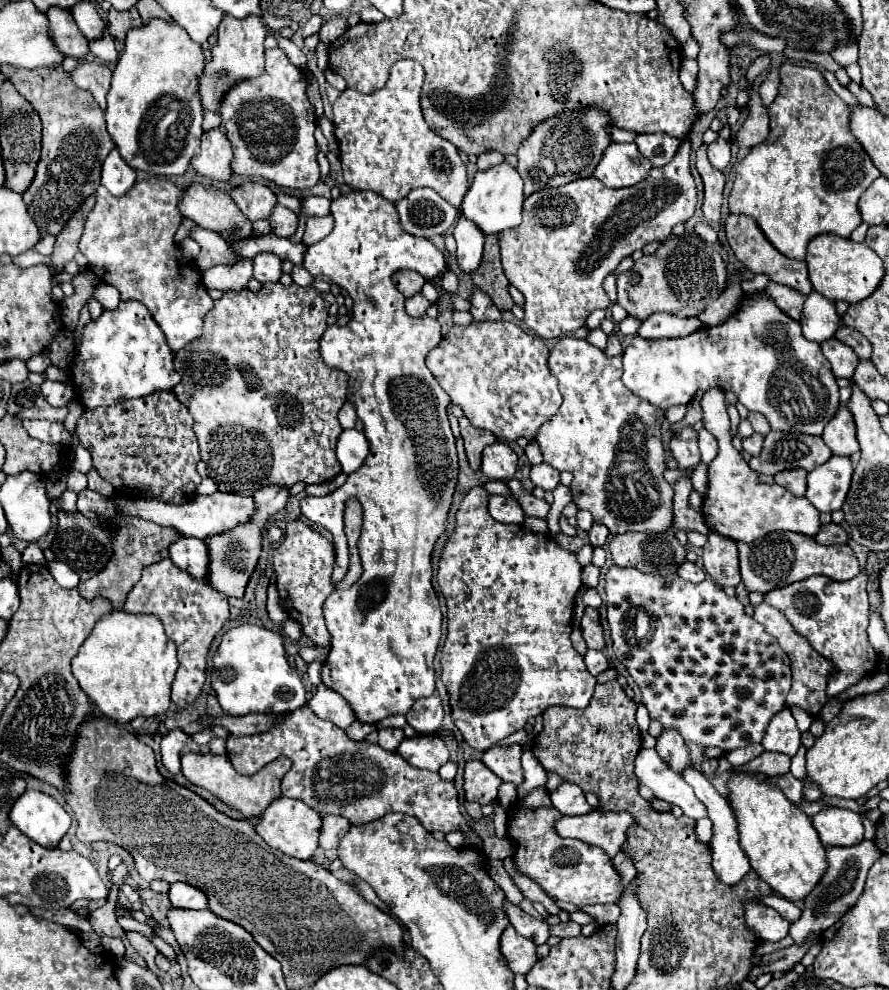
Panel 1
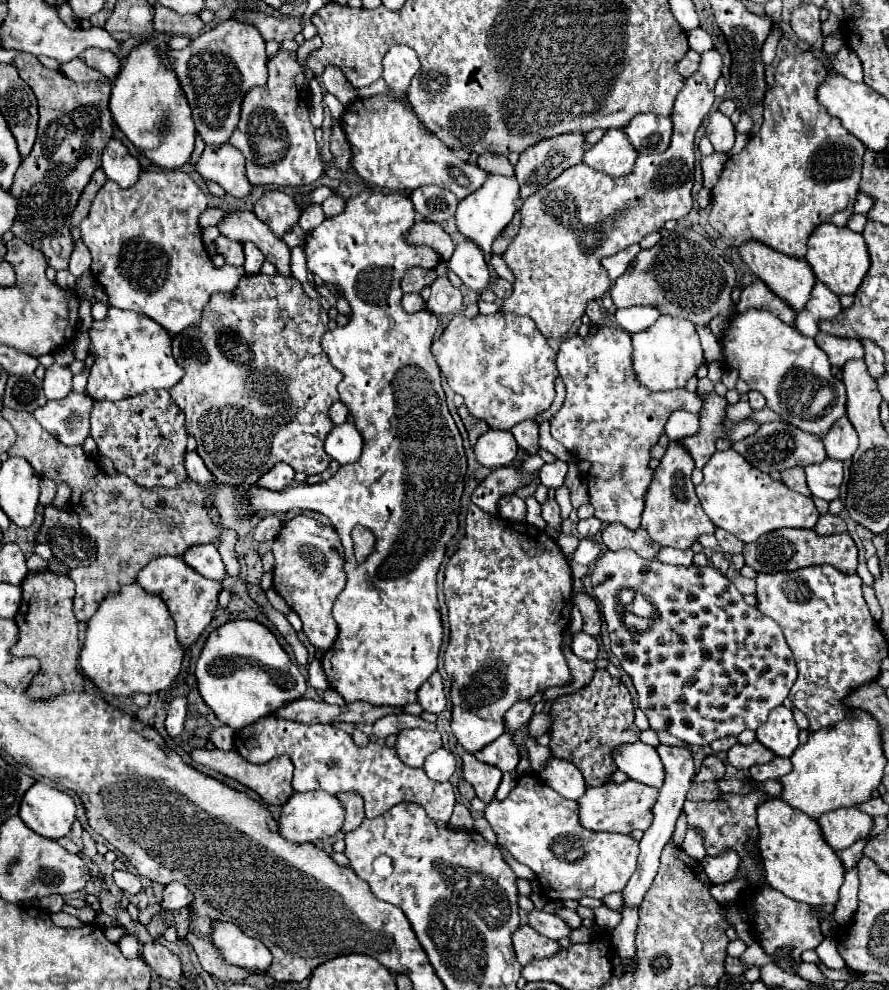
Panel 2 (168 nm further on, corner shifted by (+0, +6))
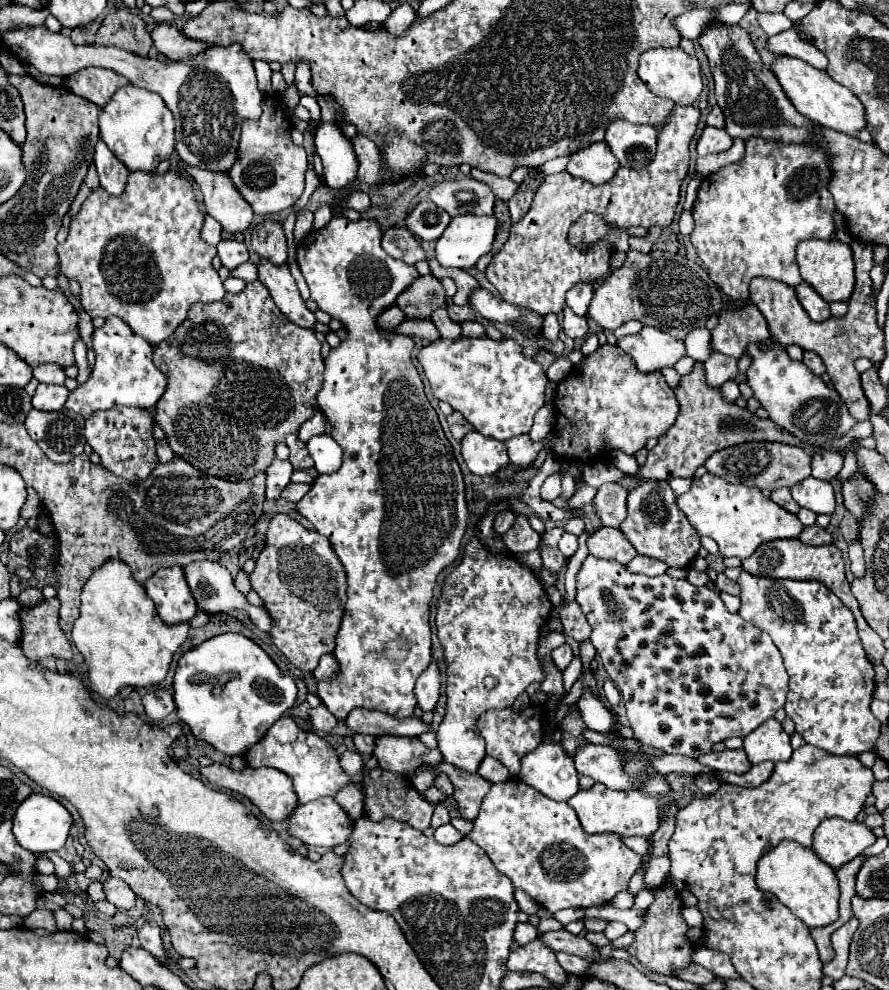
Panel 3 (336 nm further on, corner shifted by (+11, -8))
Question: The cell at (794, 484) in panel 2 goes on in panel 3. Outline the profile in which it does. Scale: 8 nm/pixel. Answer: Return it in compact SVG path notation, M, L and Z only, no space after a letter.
M778 488L778 490L772 492L770 498L772 498L778 506L782 506L784 510L788 510L788 512L792 512L792 514L796 514L796 512L800 510L800 506L794 502L794 498L792 498L792 494L790 494L790 488Z

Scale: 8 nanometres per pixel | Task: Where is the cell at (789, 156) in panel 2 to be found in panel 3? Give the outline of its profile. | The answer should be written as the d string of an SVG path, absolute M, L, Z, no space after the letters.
M752 136L746 140L746 154L742 160L728 164L702 180L692 210L696 226L690 240L708 268L712 282L716 282L724 294L734 300L746 300L748 284L754 276L774 278L788 286L798 286L802 282L800 272L796 272L796 246L808 238L832 240L834 234L836 206L828 190L832 180L832 158L828 156L828 150L824 150L816 138L814 142L778 142L774 138Z

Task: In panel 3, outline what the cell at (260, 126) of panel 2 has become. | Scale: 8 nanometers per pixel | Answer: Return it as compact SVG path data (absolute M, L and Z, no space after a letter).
M264 96L262 116L258 120L244 120L238 144L238 158L230 168L230 178L244 200L256 214L278 214L300 198L304 192L304 174L308 170L308 158L304 146L296 146L290 138L292 122L284 114L278 96Z

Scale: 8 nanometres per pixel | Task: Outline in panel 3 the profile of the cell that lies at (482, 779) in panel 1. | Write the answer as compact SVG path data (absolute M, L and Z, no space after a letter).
M446 762L436 766L436 770L444 772L452 780L454 800L458 802L458 812L462 814L462 818L474 820L478 810L480 810L480 802L488 794L488 790L492 788L492 784L478 774L458 770L456 766L446 764Z

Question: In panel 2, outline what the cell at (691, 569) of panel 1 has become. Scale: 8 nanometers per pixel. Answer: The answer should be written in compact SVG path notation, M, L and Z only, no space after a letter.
M661 548L657 560L665 564L675 564L675 566L691 566L693 564L693 550L677 550L677 548Z

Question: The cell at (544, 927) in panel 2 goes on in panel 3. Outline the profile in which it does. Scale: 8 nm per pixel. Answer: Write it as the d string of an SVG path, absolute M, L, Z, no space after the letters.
M564 928L542 932L542 934L538 934L538 938L540 938L548 948L552 948L554 952L576 954L576 956L580 956L580 958L586 958L586 956L598 958L596 946L592 946L584 936L574 936L574 934L570 934L568 930L564 930Z

